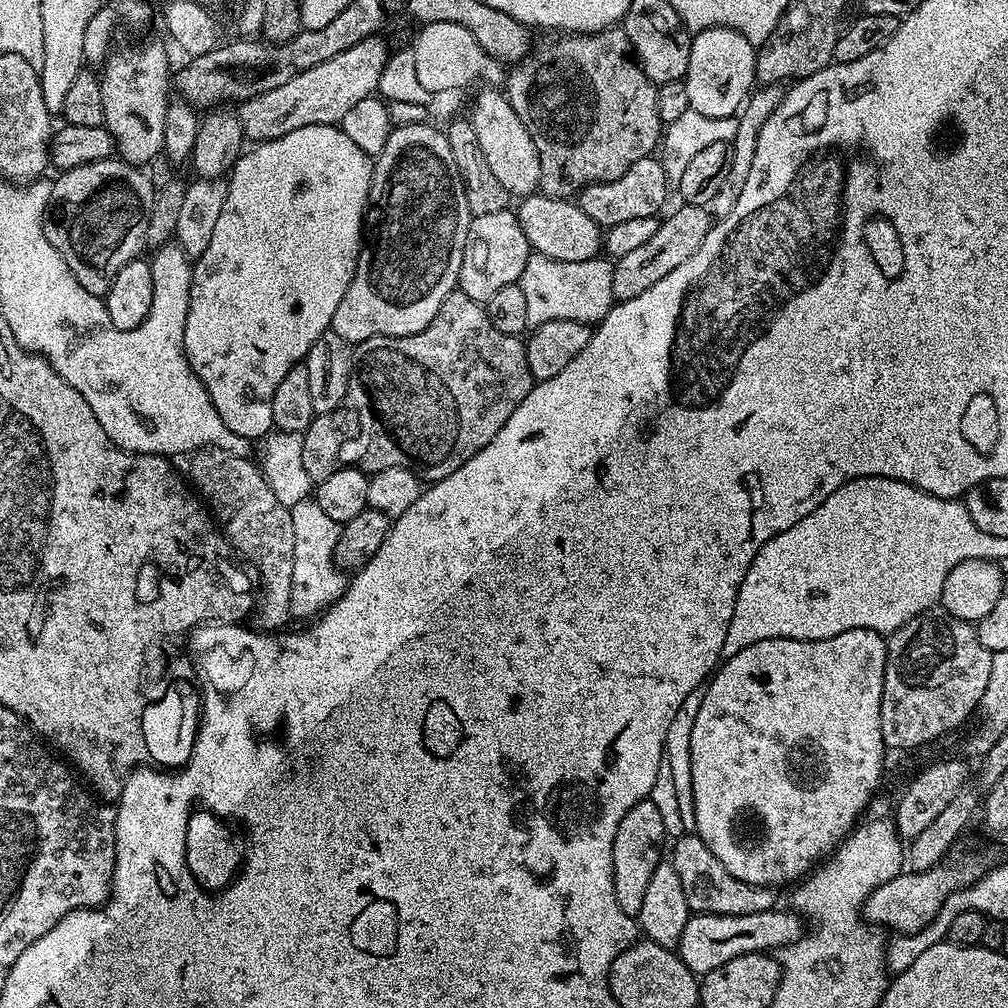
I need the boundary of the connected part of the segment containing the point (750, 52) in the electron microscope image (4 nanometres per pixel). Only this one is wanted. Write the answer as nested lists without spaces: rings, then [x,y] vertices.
[[[707,28],[692,36],[690,46],[690,66],[684,75],[684,85],[690,94],[690,109],[698,114],[706,114],[706,118],[726,118],[736,116],[744,107],[744,101],[753,91],[756,79],[757,45],[750,43],[738,30],[733,28]]]

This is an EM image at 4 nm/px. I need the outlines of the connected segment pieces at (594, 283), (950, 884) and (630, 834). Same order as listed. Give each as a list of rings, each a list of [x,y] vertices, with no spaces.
[[[534,254],[526,262],[526,270],[520,275],[520,289],[522,298],[526,298],[526,318],[532,328],[542,326],[546,322],[555,320],[569,320],[570,322],[582,322],[589,326],[599,324],[602,318],[613,306],[612,298],[612,265],[608,258],[597,258],[586,262],[562,262],[552,260],[548,256]]]
[[[964,856],[960,862],[961,864],[945,863],[925,872],[905,870],[899,876],[890,878],[890,882],[882,882],[882,886],[878,886],[878,890],[866,898],[862,913],[864,919],[885,929],[893,928],[891,931],[896,934],[922,930],[934,920],[938,910],[942,910],[942,902],[946,902],[950,894],[960,888],[969,888],[986,871],[986,864],[976,856]]]
[[[652,798],[640,799],[638,806],[624,813],[622,822],[618,822],[618,834],[614,834],[614,898],[618,898],[618,906],[622,906],[622,910],[633,918],[639,917],[646,889],[650,887],[650,878],[662,863],[660,847],[664,844],[664,816],[654,801]]]

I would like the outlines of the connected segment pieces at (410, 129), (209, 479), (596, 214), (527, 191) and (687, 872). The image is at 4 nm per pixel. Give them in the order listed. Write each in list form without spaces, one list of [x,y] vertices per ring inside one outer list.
[[[428,124],[393,127],[372,166],[360,257],[354,278],[346,286],[338,310],[334,310],[331,331],[355,346],[375,336],[409,336],[426,330],[442,302],[457,287],[472,218],[447,135]]]
[[[201,448],[191,453],[191,460],[187,472],[191,487],[214,517],[229,545],[256,567],[258,611],[251,617],[251,627],[265,634],[283,629],[287,625],[284,623],[292,620],[290,582],[294,582],[294,522],[290,508],[274,496],[260,468],[249,457],[226,454],[221,448]]]
[[[650,155],[646,158],[638,158],[638,162],[634,162],[634,166],[630,166],[630,170],[622,174],[622,178],[614,178],[614,182],[598,182],[580,189],[578,203],[583,212],[590,214],[590,218],[594,218],[594,222],[599,224],[601,229],[606,230],[630,218],[656,216],[668,196],[668,191],[670,185],[664,167],[660,165],[655,155]]]
[[[485,87],[476,96],[472,104],[470,119],[474,131],[478,134],[478,142],[482,146],[482,154],[486,158],[490,171],[506,186],[509,197],[523,198],[531,196],[540,187],[540,163],[538,150],[534,150],[526,126],[522,126],[522,118],[514,114],[514,106],[510,106],[507,95],[492,87]]]
[[[681,834],[672,848],[670,862],[674,870],[678,870],[678,879],[682,881],[682,890],[686,893],[686,902],[693,913],[699,914],[762,914],[766,910],[776,908],[775,887],[766,884],[747,884],[742,878],[734,878],[718,858],[695,834]]]

